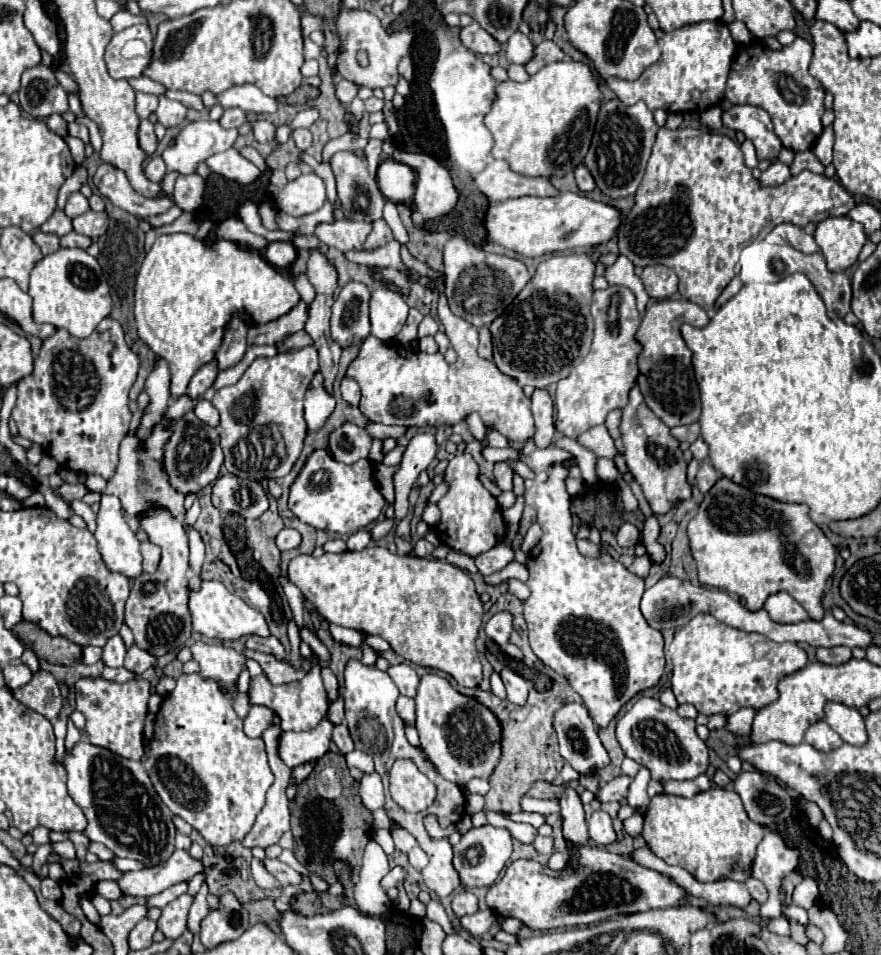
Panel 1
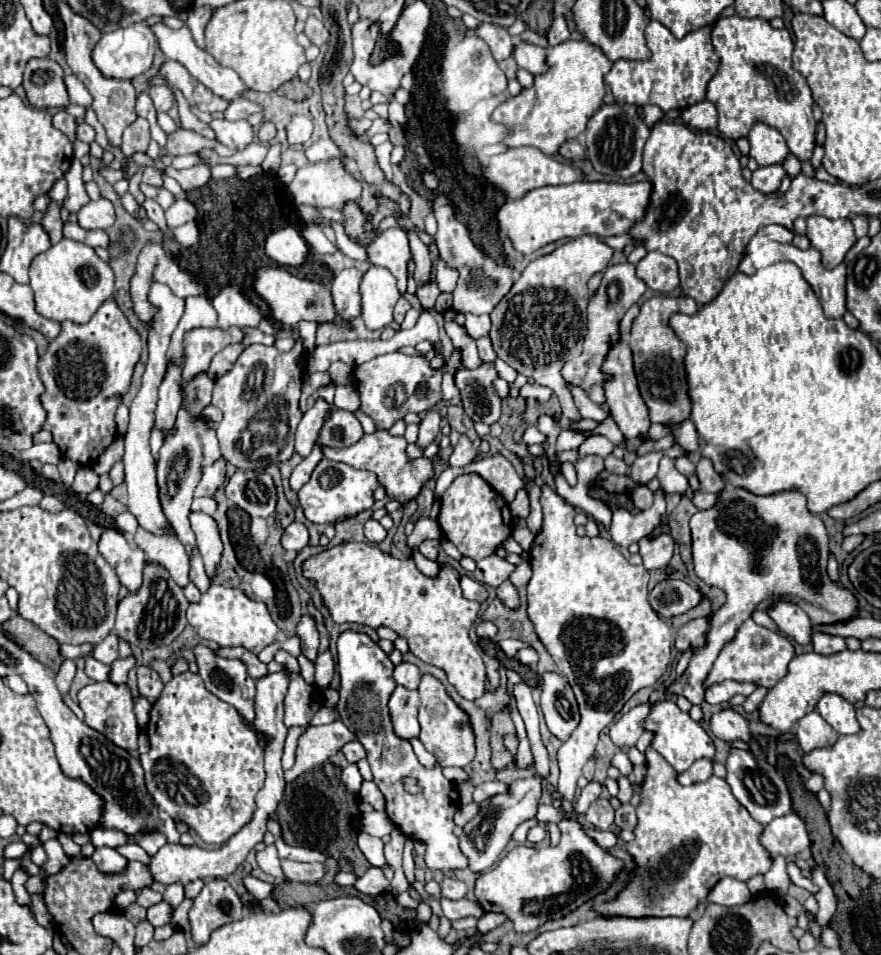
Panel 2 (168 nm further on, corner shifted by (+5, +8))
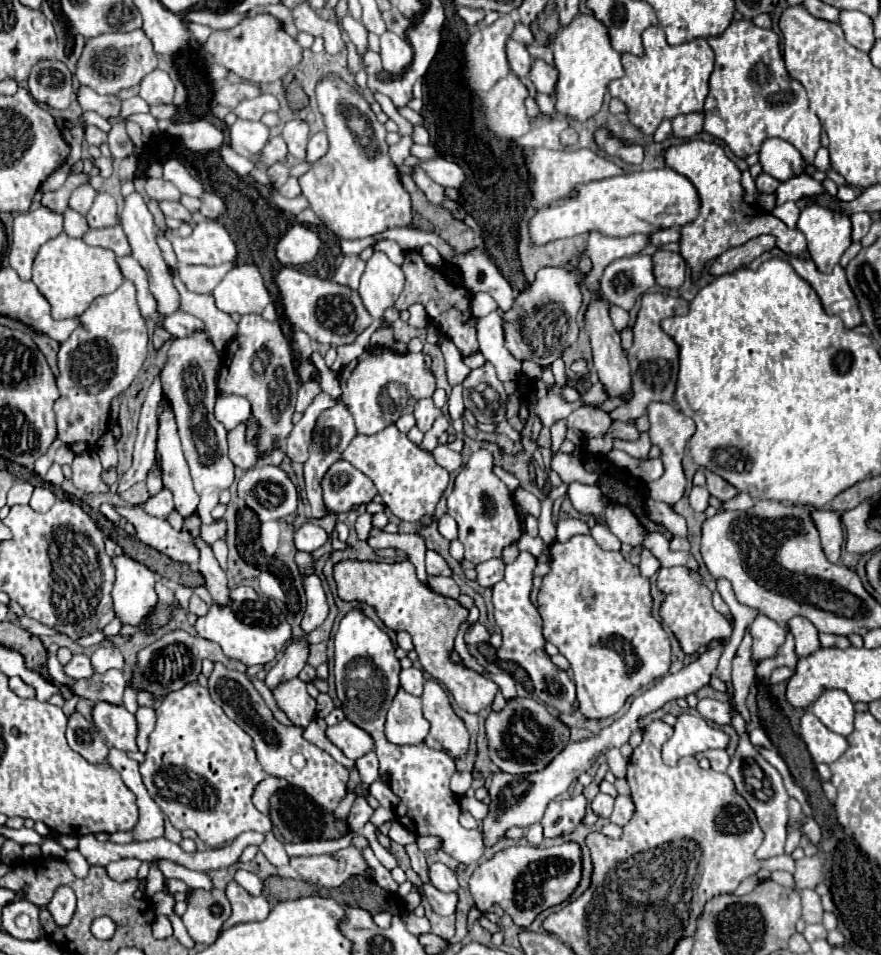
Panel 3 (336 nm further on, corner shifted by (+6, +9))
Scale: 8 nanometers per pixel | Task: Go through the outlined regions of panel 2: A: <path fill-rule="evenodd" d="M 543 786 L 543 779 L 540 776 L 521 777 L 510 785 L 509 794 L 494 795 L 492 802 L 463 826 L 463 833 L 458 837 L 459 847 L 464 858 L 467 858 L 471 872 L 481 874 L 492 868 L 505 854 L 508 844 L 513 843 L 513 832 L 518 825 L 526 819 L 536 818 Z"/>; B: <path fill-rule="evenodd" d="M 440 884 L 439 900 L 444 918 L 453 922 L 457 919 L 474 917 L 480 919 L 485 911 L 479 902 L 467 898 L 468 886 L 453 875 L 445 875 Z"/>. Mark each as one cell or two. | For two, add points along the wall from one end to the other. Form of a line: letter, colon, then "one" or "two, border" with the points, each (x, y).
A: one
B: two, border (439, 896), (441, 895), (453, 900), (466, 898)

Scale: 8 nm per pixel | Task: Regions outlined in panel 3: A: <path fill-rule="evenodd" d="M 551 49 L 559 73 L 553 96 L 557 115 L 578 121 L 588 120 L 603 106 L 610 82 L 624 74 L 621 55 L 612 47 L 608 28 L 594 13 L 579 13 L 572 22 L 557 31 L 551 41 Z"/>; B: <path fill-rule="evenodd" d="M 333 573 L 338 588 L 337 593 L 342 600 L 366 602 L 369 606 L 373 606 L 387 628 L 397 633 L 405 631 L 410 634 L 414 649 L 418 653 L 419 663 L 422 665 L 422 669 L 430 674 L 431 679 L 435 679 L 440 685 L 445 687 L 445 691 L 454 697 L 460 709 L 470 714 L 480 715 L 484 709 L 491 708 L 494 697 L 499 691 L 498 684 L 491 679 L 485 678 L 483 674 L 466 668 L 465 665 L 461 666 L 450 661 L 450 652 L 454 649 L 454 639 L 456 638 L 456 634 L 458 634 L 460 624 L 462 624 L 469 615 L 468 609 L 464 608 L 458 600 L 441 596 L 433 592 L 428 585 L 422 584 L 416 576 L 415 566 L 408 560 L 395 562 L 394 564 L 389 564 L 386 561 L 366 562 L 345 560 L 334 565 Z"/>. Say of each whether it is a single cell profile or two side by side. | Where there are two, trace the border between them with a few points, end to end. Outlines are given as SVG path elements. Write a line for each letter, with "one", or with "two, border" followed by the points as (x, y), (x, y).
A: one
B: one

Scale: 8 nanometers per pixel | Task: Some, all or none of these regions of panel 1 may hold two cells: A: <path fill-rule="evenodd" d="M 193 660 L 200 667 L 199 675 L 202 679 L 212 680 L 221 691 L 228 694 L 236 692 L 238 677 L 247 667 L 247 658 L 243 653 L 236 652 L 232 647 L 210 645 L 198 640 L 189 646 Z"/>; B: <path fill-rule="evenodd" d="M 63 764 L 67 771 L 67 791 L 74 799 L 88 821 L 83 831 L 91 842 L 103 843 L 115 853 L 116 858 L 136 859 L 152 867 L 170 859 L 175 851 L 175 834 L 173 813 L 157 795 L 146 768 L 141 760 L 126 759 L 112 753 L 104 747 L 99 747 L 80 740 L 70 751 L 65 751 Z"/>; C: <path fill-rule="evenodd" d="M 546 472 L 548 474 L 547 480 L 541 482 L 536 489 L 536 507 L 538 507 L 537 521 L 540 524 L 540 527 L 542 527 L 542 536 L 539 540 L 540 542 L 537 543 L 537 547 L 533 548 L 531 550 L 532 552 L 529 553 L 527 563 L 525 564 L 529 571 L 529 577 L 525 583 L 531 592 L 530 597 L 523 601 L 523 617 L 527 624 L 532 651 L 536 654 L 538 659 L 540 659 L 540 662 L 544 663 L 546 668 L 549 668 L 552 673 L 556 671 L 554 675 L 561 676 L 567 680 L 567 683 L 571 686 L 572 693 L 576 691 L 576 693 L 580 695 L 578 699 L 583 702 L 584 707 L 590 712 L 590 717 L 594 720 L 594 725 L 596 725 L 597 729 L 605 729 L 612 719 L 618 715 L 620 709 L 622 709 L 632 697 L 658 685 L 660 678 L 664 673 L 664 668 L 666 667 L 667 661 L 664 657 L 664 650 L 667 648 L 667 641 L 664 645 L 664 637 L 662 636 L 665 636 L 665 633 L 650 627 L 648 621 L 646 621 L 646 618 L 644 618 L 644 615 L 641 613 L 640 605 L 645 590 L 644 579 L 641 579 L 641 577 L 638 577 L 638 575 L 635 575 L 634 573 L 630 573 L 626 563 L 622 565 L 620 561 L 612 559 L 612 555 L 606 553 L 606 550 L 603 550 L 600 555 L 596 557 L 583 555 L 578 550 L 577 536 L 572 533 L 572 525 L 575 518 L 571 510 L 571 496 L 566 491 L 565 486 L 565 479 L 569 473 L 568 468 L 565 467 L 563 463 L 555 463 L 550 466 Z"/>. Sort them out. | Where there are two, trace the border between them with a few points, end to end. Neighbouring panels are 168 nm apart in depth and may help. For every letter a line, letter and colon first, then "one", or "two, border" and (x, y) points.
A: one
B: one
C: one

